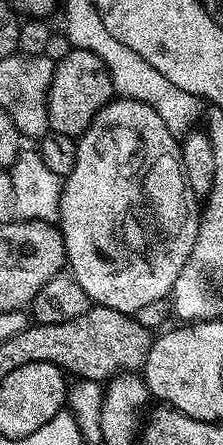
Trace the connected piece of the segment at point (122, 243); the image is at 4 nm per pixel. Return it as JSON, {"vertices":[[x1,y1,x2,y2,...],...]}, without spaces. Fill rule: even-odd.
{"vertices":[[122,98,112,99,111,103,105,105,93,118,93,122,83,131,83,135,78,137,75,145,73,170,62,181,57,227,63,233,67,251,66,267,69,269,69,275,81,286,81,290,85,290,85,294,89,294,92,305,135,314,149,302,170,297,181,270,186,266,188,258,191,257,193,242,197,242,200,215,200,201,195,192,190,189,189,182,186,181,186,176,183,173,182,150,176,133,171,132,169,126,165,126,165,122,161,122,157,112,151,106,145,106,145,102]]}

